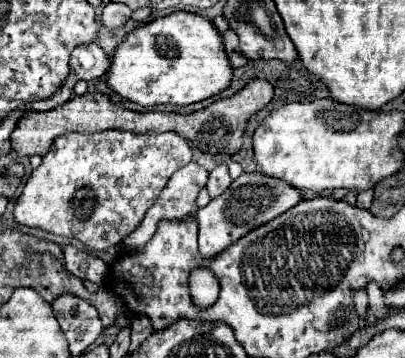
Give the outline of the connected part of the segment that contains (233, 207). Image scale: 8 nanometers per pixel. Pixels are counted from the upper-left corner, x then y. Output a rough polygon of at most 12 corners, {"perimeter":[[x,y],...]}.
{"perimeter":[[244,172],[210,202],[198,194],[204,258],[294,208],[304,194]]}

